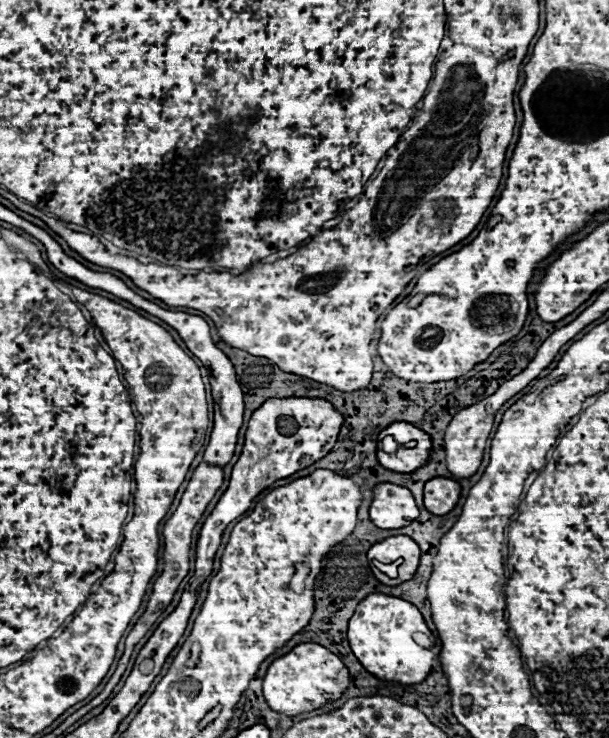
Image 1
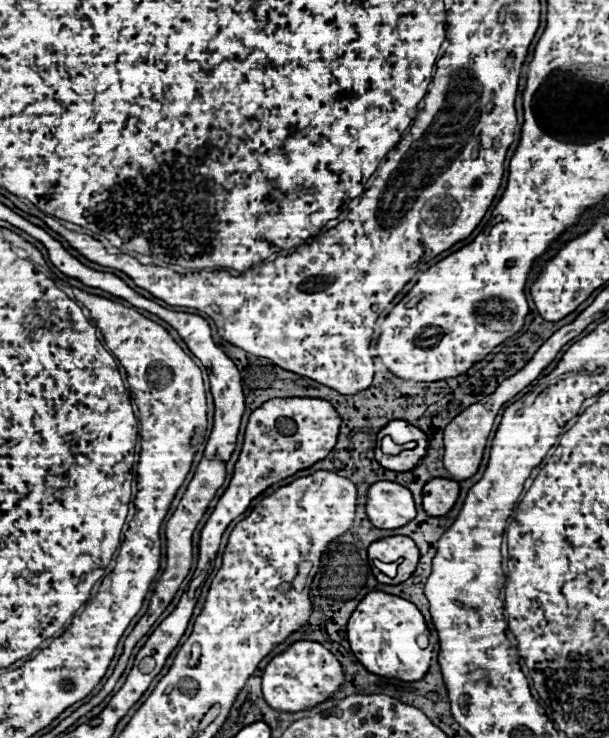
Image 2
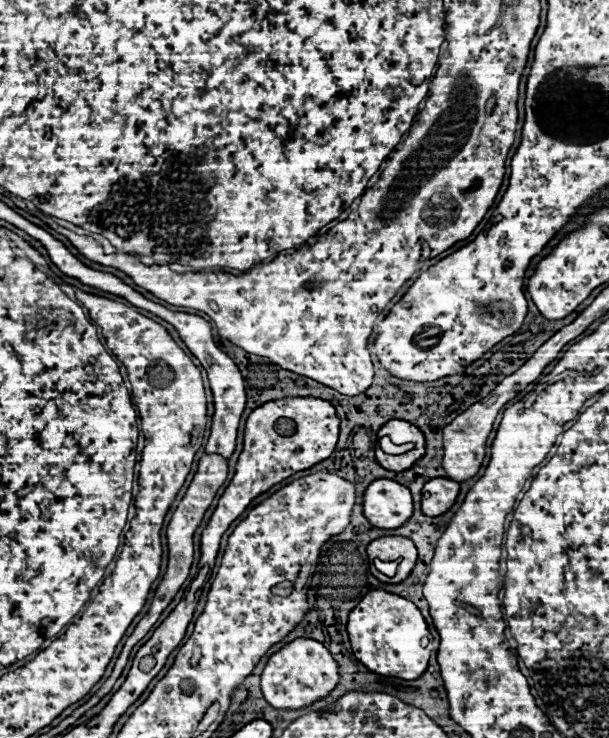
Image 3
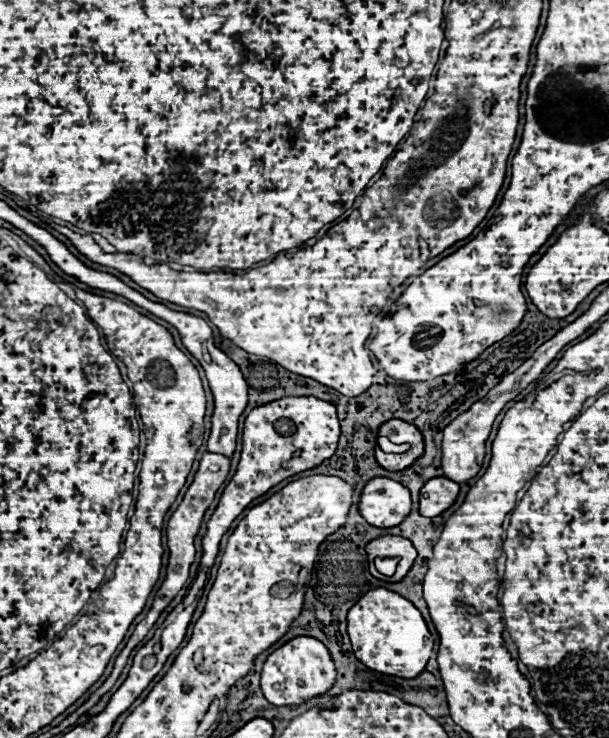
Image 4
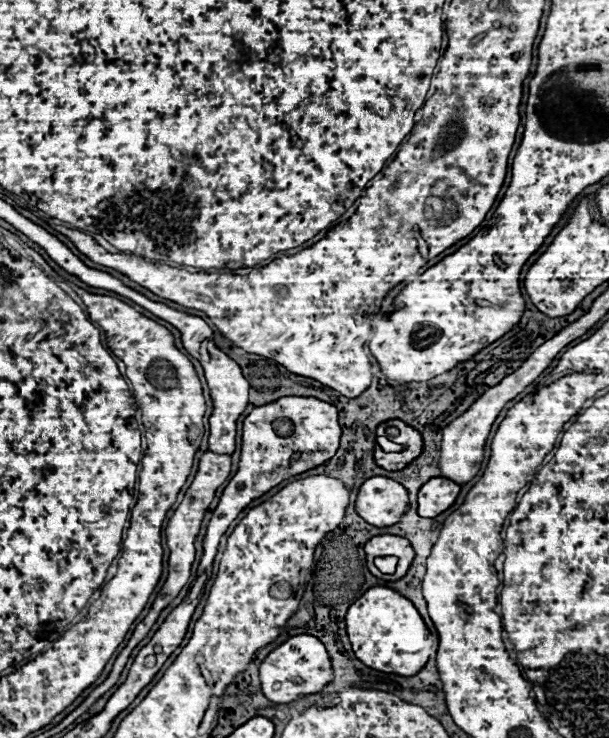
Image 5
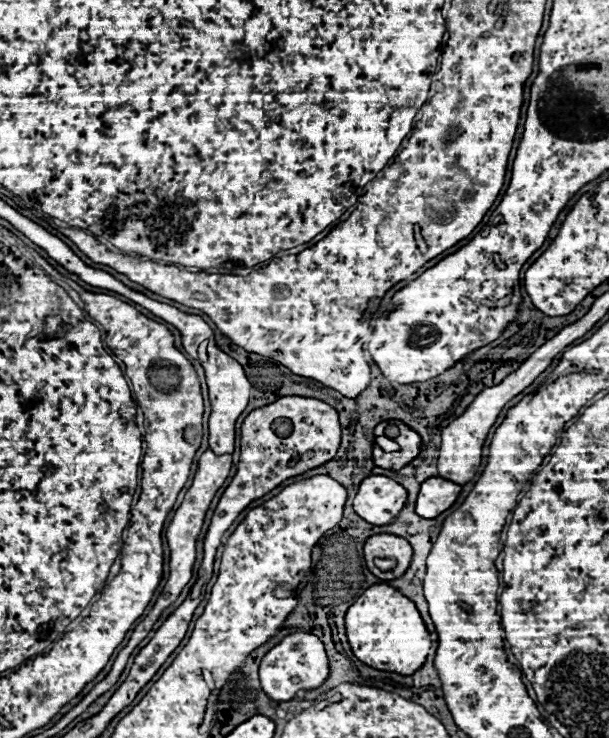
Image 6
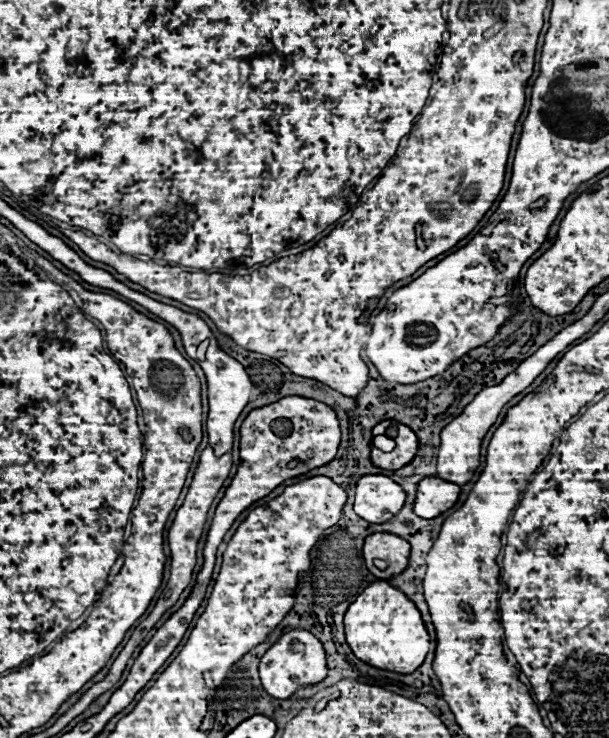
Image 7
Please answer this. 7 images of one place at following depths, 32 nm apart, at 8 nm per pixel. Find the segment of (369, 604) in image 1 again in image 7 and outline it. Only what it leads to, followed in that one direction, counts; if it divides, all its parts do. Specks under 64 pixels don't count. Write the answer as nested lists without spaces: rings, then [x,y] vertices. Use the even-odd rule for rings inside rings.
[[[384,580],[370,584],[356,598],[356,602],[350,604],[344,616],[344,628],[346,640],[356,658],[380,670],[398,670],[402,674],[412,674],[414,670],[418,670],[418,666],[422,666],[430,650],[430,636],[418,608],[400,590]]]

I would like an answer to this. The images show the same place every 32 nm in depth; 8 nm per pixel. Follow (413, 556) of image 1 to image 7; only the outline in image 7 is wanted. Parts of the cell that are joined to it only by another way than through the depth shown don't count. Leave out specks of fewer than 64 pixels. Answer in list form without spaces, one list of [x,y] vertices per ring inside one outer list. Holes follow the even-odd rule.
[[[384,532],[370,534],[364,540],[364,560],[366,560],[368,570],[376,578],[390,580],[390,578],[394,578],[406,570],[408,560],[410,560],[410,544],[396,534],[384,534]],[[374,558],[386,560],[386,562],[390,562],[390,566],[386,570],[378,570],[372,564]]]

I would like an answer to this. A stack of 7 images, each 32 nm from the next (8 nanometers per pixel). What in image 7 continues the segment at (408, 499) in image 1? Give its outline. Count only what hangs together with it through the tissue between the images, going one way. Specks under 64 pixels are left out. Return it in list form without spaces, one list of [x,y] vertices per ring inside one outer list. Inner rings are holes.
[[[382,474],[362,476],[356,484],[354,510],[370,524],[384,524],[404,506],[406,492],[400,484]]]

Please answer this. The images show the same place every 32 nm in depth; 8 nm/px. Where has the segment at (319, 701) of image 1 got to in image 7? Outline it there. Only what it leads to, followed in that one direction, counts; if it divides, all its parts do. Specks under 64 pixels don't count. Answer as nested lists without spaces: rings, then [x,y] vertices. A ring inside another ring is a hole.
[[[292,630],[286,632],[264,656],[260,662],[260,680],[264,690],[278,700],[288,700],[300,686],[316,686],[322,678],[326,678],[326,654],[322,642],[306,632],[306,630]]]

